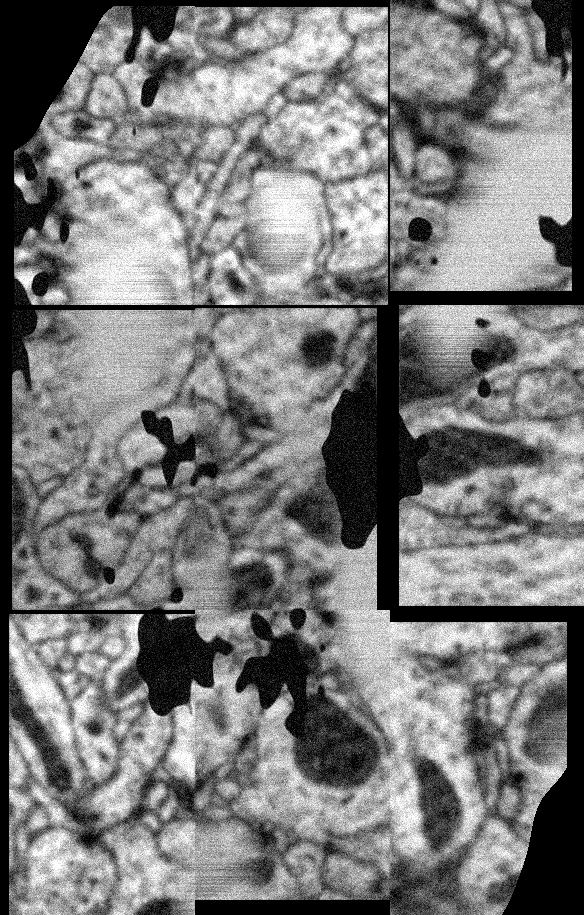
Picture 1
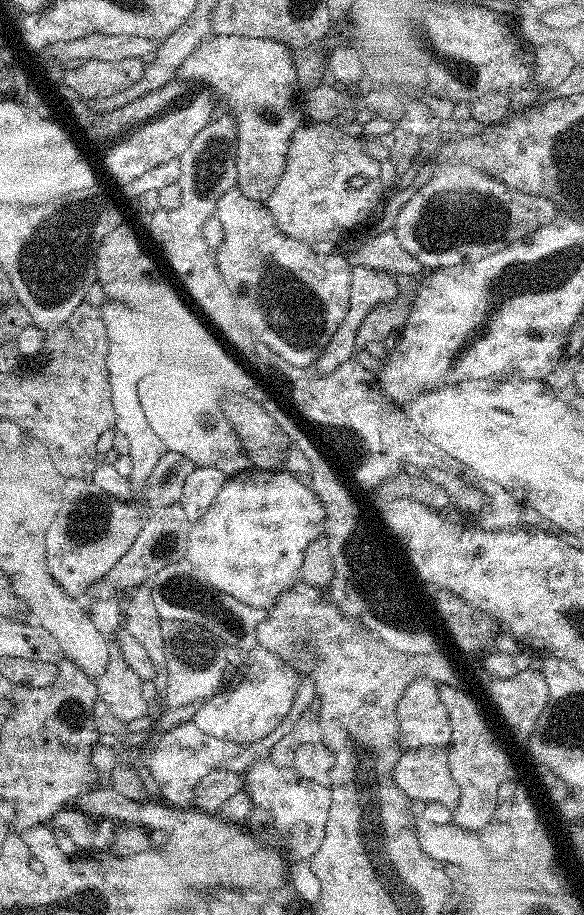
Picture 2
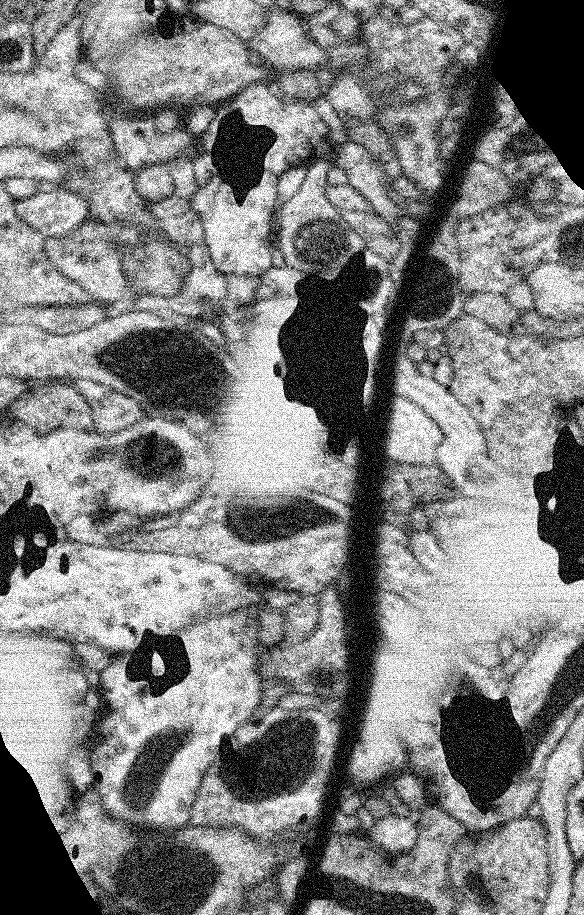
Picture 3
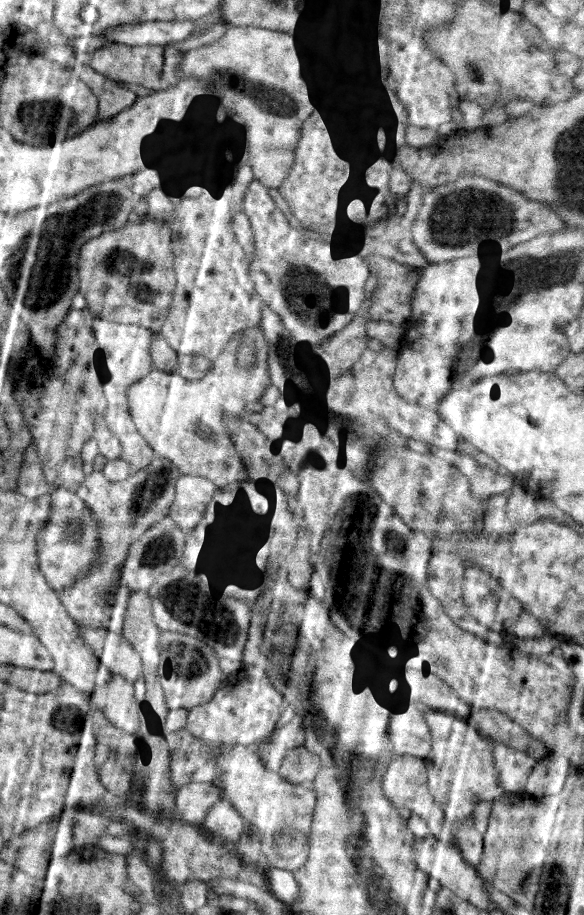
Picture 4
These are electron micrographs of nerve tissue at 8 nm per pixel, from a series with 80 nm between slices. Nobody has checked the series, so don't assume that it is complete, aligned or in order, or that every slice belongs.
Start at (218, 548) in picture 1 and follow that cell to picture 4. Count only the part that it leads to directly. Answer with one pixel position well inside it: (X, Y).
(185, 421)

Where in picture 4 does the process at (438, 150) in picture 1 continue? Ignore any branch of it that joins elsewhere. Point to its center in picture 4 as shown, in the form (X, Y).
(301, 766)

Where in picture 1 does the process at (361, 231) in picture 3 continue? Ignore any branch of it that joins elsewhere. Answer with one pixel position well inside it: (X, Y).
(219, 237)

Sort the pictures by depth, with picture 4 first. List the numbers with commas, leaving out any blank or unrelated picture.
4, 2, 3, 1

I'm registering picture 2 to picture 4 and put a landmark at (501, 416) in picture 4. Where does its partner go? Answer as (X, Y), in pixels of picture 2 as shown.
(486, 426)

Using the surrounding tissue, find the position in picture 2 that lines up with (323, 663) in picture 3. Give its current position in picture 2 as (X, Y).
(374, 291)

